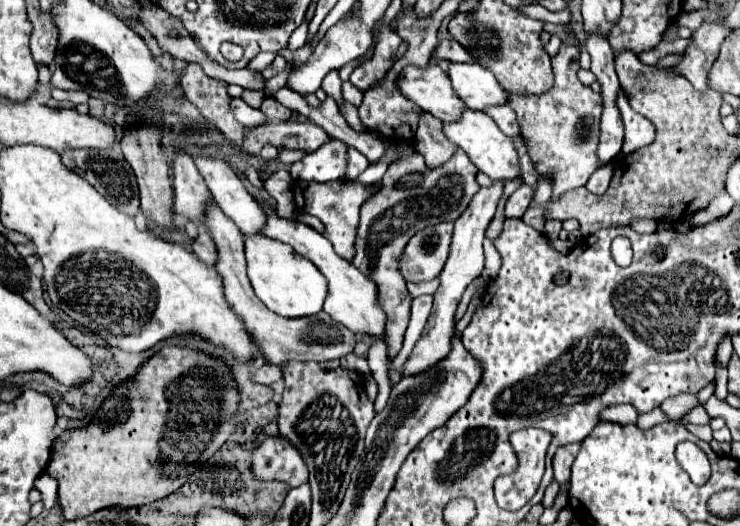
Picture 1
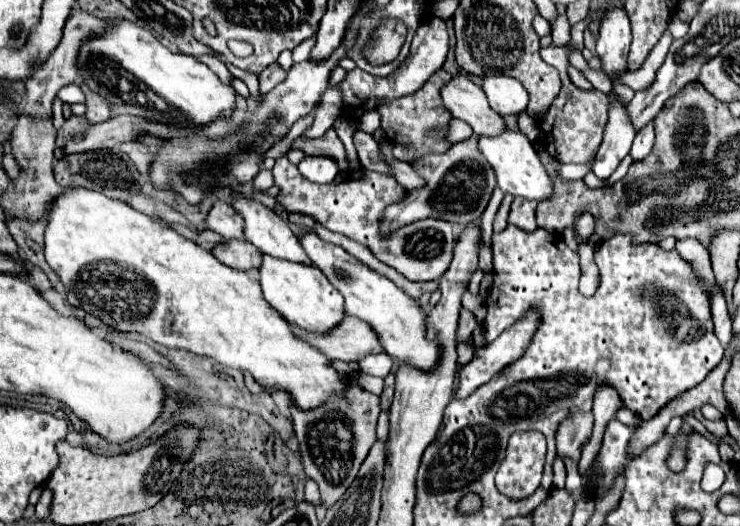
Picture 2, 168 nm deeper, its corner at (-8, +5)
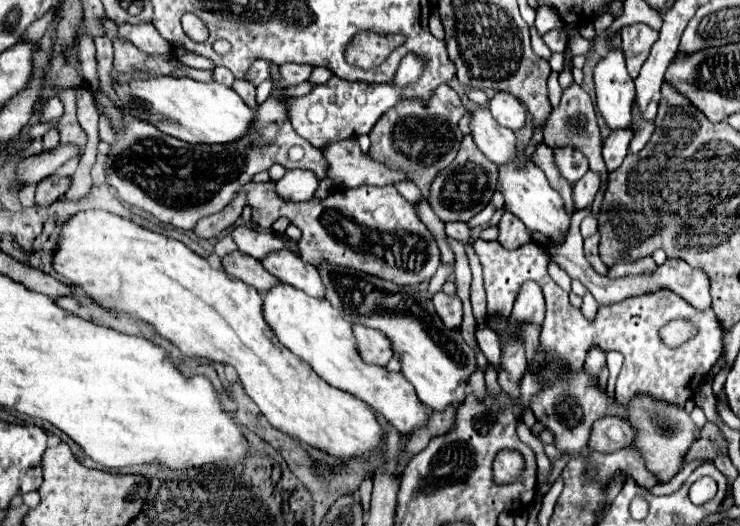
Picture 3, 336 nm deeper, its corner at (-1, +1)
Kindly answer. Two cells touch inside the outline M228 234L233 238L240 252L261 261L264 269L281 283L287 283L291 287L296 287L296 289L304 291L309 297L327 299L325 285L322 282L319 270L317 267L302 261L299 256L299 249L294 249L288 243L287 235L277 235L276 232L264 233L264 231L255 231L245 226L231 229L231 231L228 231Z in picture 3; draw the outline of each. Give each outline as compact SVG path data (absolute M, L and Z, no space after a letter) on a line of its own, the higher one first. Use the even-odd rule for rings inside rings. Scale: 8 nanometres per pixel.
M236 227L231 229L228 234L235 241L238 250L246 253L249 257L254 257L263 262L264 258L272 253L287 249L296 255L299 255L299 249L294 249L288 243L287 235L277 235L276 232L264 233L264 231L255 231L248 227Z
M287 249L272 252L264 258L262 265L281 283L296 287L309 297L327 299L319 270L304 263L299 255Z

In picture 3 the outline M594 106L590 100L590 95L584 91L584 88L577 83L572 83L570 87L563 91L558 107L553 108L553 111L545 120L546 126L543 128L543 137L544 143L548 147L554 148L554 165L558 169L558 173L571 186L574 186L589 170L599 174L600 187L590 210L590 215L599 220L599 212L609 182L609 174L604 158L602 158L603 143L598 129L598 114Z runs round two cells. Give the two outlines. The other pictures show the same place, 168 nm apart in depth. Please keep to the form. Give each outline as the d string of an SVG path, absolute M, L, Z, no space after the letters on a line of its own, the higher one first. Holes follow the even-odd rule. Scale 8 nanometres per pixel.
M572 83L570 87L563 91L558 107L553 108L553 111L550 113L547 120L545 120L546 126L543 128L543 137L544 143L546 143L548 147L555 148L555 146L573 145L580 148L580 151L584 152L584 155L588 159L589 170L599 174L601 180L600 187L590 210L590 215L594 219L599 220L599 212L601 211L602 200L603 197L605 197L609 182L609 174L604 158L602 158L603 143L598 129L598 114L594 106L595 105L590 100L590 95L584 91L584 88L577 83Z
M573 145L555 146L554 165L571 186L589 171L589 162L584 152Z

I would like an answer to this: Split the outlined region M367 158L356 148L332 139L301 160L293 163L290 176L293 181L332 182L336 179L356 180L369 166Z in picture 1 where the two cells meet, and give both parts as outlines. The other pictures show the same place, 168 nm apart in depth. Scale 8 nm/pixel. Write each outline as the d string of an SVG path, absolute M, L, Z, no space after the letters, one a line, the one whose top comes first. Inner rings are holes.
M332 139L301 160L293 163L290 176L293 181L332 182L345 179L347 146L340 140Z
M347 146L347 166L345 172L345 179L356 180L357 176L362 174L364 170L369 166L367 158L357 151L356 148Z

